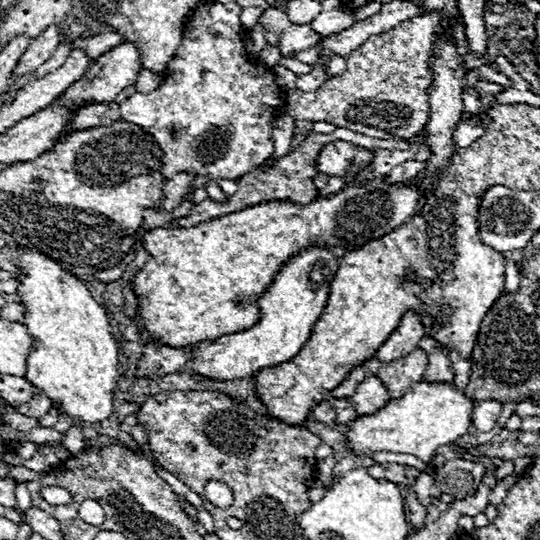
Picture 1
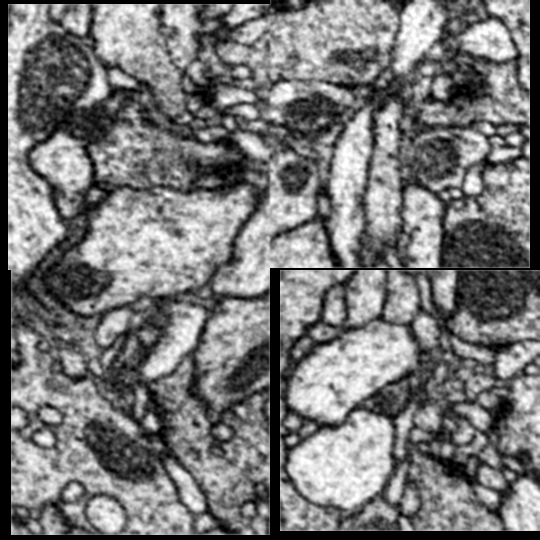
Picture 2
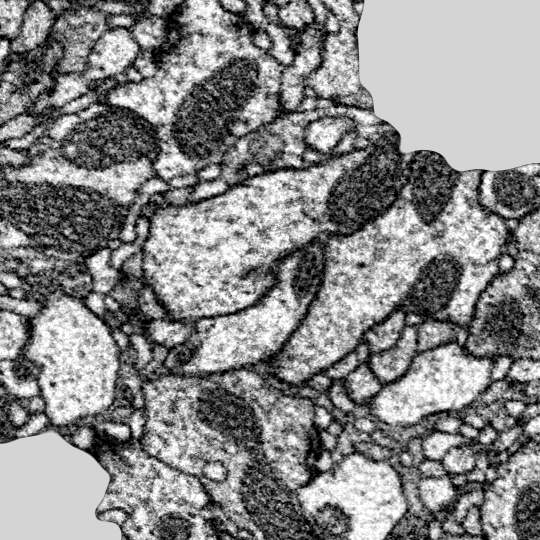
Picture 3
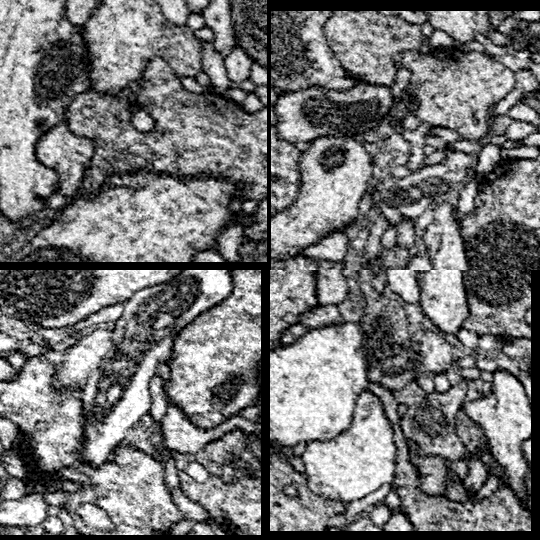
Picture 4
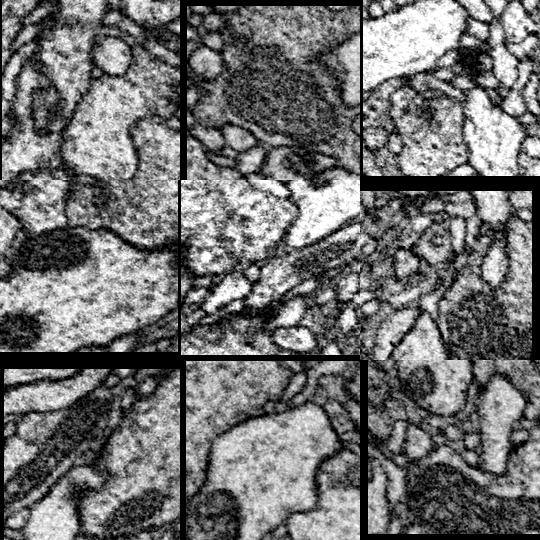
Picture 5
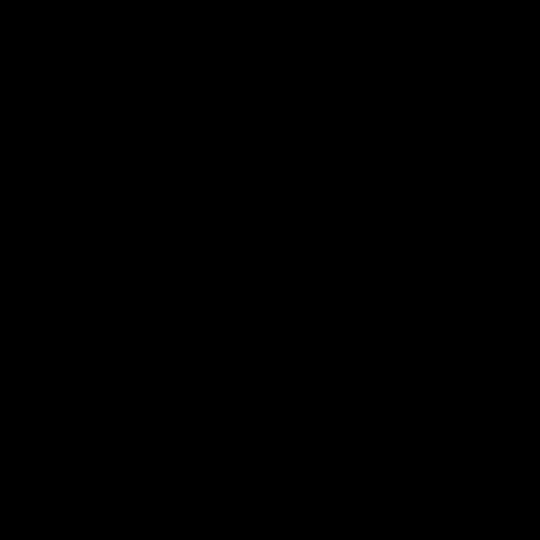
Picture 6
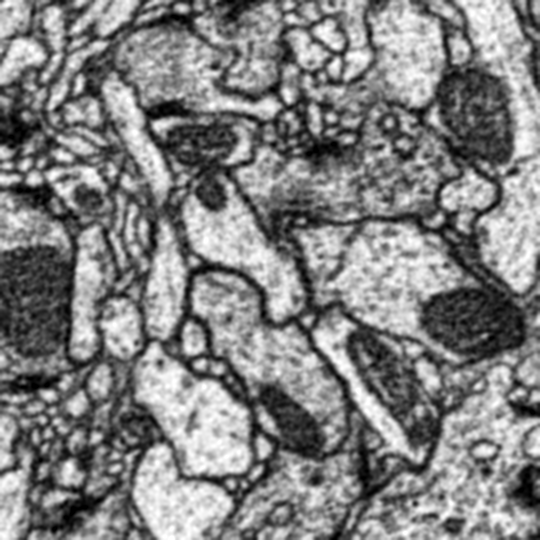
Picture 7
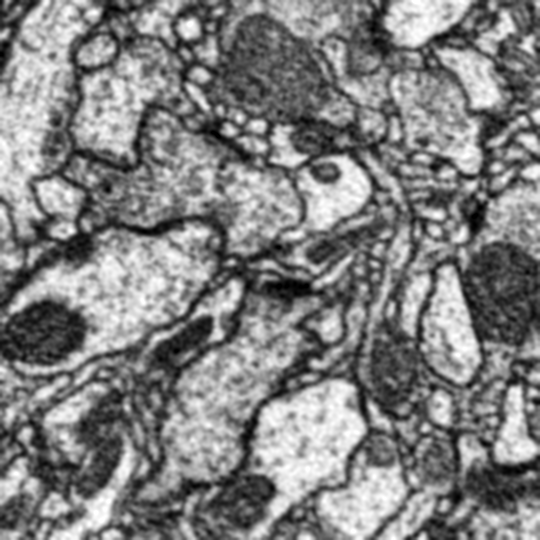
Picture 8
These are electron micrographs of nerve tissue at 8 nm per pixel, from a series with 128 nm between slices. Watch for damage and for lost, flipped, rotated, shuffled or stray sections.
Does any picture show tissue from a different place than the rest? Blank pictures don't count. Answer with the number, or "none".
none

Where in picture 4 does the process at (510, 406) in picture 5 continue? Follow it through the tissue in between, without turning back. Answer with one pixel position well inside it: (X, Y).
(505, 415)

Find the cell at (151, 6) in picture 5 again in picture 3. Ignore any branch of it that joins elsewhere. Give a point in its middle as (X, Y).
(213, 85)

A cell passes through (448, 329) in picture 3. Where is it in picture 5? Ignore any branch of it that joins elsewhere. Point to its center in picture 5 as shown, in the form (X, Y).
(418, 443)

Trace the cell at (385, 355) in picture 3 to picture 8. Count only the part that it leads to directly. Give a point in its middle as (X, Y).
(413, 297)

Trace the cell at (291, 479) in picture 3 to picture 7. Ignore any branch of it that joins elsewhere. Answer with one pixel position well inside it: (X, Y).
(319, 509)

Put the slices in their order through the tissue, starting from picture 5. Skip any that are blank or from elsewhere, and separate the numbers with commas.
5, 8, 4, 7, 2, 1, 3

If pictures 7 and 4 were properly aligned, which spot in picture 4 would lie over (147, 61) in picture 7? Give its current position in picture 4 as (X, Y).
(395, 36)

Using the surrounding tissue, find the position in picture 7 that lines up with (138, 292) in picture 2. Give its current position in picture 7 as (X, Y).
(391, 329)

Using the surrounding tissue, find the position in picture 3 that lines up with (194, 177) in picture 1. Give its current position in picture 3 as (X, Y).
(184, 158)

